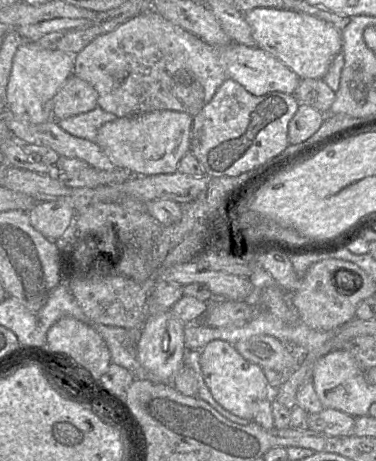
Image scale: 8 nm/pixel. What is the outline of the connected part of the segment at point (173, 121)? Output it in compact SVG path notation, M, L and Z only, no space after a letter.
M173 110L117 117L99 128L95 142L116 168L143 176L172 174L177 172L179 162L190 150L192 123L191 115Z

